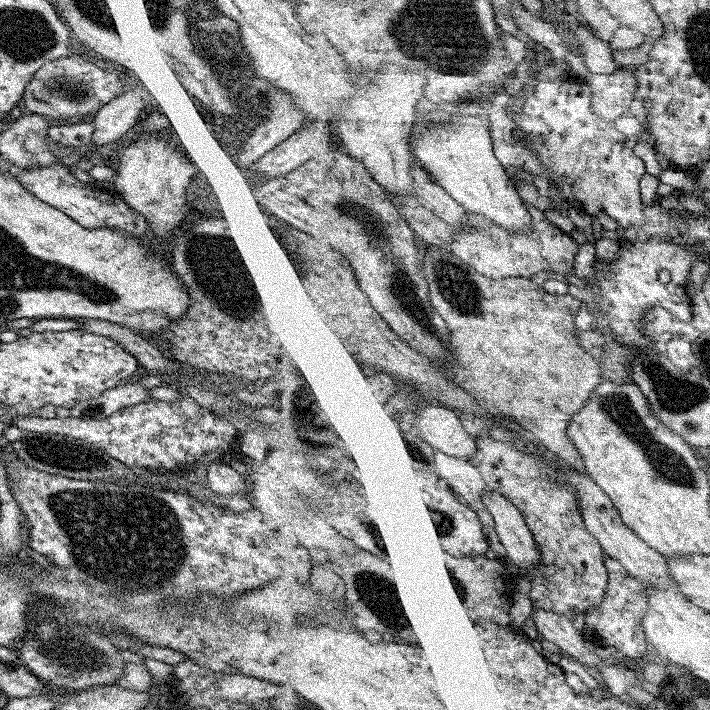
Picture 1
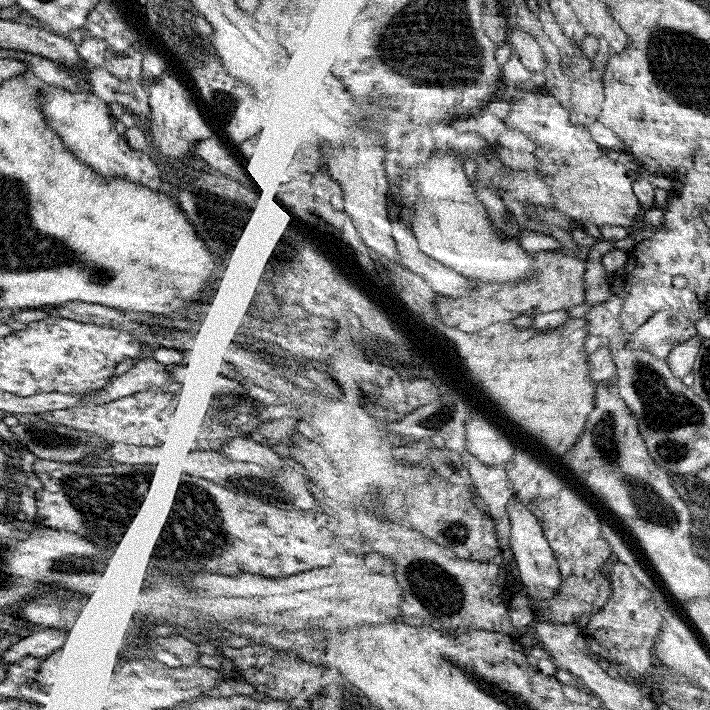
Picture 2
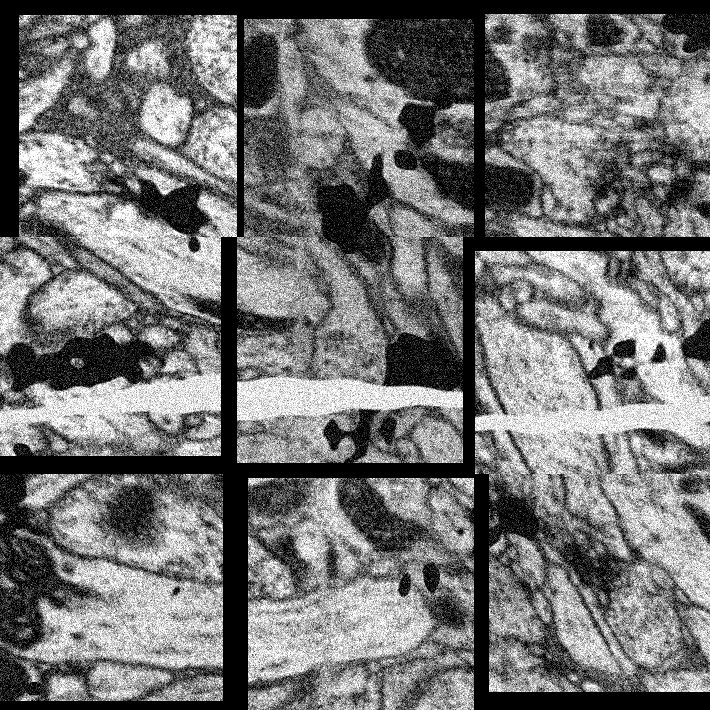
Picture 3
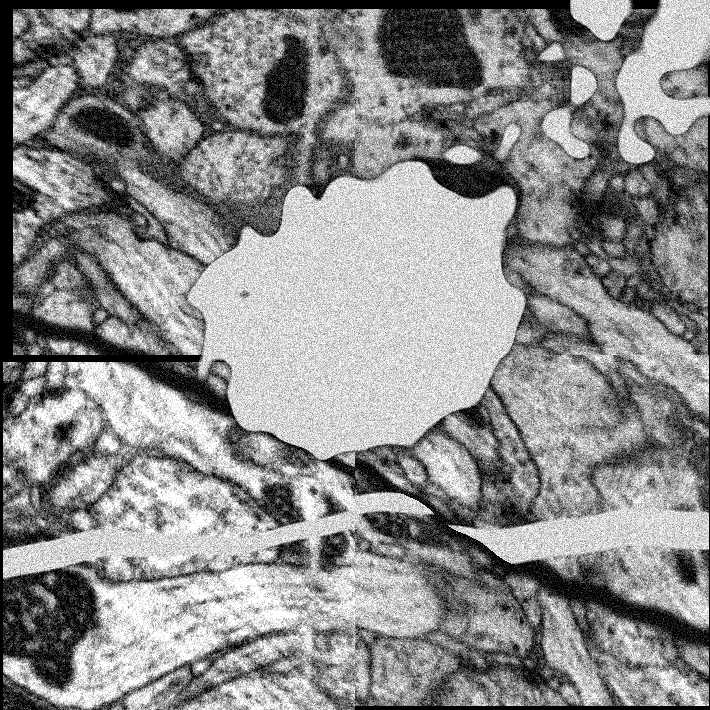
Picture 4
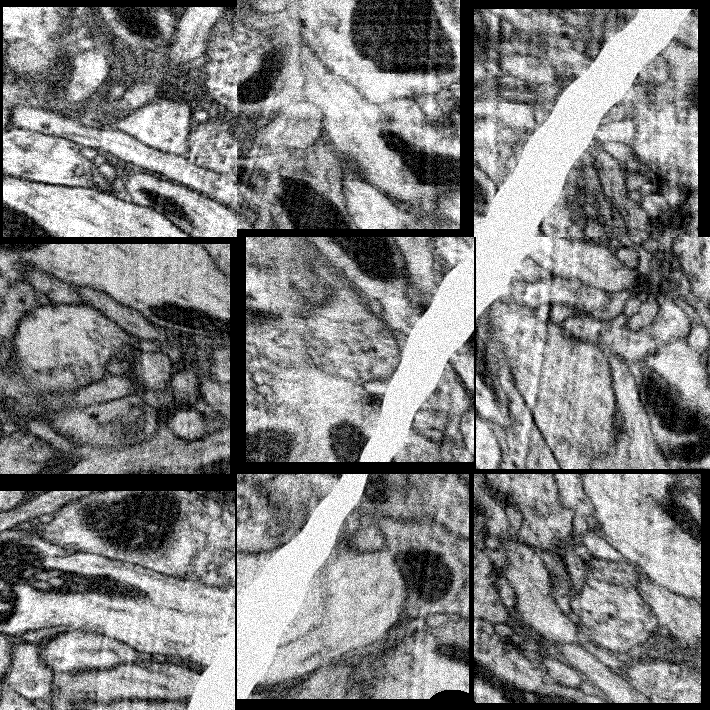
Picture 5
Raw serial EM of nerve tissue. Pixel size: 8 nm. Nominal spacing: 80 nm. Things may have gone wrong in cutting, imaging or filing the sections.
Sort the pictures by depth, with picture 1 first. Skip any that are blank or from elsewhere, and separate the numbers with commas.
1, 2, 5, 3, 4

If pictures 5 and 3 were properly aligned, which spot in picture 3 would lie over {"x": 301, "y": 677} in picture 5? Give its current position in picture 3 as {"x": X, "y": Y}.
{"x": 297, "y": 677}

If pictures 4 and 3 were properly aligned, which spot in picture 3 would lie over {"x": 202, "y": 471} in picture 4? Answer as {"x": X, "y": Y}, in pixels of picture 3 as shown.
{"x": 164, "y": 493}

